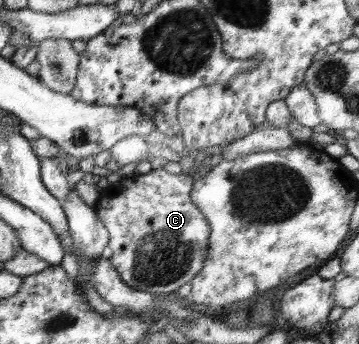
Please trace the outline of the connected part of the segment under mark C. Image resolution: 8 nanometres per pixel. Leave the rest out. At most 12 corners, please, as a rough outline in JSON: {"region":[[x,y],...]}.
{"region":[[125,171],[94,207],[121,280],[176,295],[210,226],[191,174]]}

